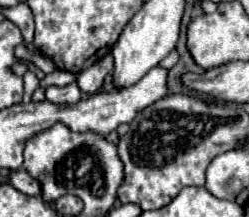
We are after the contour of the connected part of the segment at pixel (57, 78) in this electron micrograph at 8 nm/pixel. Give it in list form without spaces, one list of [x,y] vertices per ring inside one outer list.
[[[56,69],[53,73],[46,75],[45,78],[40,80],[38,88],[32,95],[33,102],[42,102],[42,93],[51,85],[57,85],[60,87],[66,86],[76,79],[75,74],[66,71]]]

